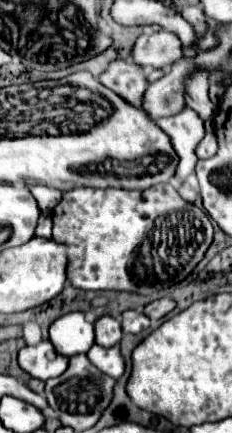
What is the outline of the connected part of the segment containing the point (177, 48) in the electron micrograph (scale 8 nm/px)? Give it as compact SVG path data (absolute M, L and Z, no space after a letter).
M155 32L153 36L139 36L133 46L133 60L139 66L169 68L183 56L183 46L175 34Z

